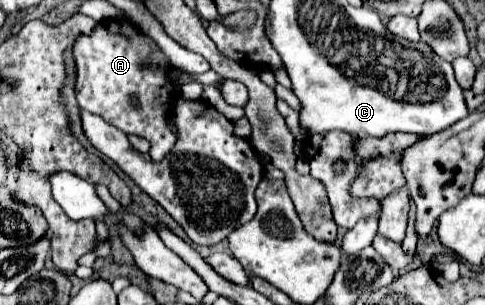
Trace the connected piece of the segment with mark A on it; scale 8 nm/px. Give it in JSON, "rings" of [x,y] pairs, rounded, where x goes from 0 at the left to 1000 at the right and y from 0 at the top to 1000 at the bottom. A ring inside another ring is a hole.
{"rings":[[[212,69],[200,82],[192,115],[163,121],[151,154],[159,207],[159,331],[167,357],[212,384],[221,403],[245,416],[262,443],[287,443],[307,456],[307,508],[315,528],[332,528],[361,475],[361,443],[344,423],[328,436],[324,410],[340,403],[348,377],[348,331],[357,279],[344,259],[348,193],[328,167],[311,121],[295,115],[270,69]],[[278,305],[291,357],[266,344],[266,311]],[[303,410],[311,430],[303,430]]]}

